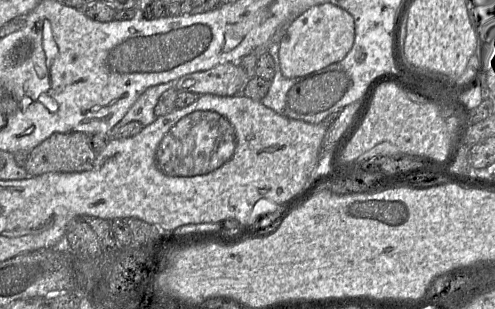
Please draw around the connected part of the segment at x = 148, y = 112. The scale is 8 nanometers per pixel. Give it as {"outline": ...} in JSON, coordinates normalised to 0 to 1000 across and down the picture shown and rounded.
{"outline":[[[341,262],[301,282],[281,311],[251,379],[224,417],[224,424],[236,430],[246,408],[267,392],[281,395],[289,408],[309,398],[315,385],[311,350],[323,311],[339,288],[354,282],[354,265],[356,262]]]}

